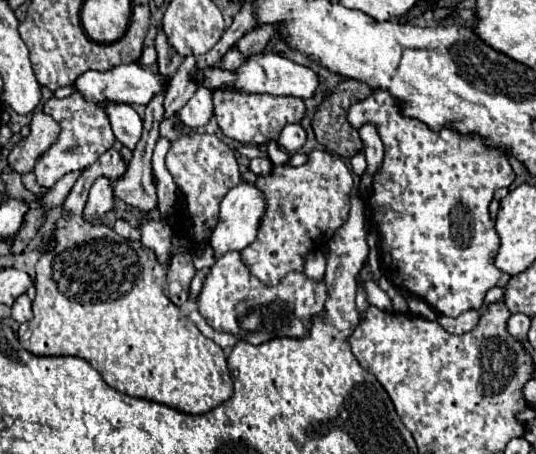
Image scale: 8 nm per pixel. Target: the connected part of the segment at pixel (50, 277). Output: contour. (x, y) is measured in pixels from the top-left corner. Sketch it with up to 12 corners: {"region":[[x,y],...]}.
{"region":[[96,164],[36,264],[36,356],[204,414],[224,350],[164,296],[170,264],[82,220]]}

